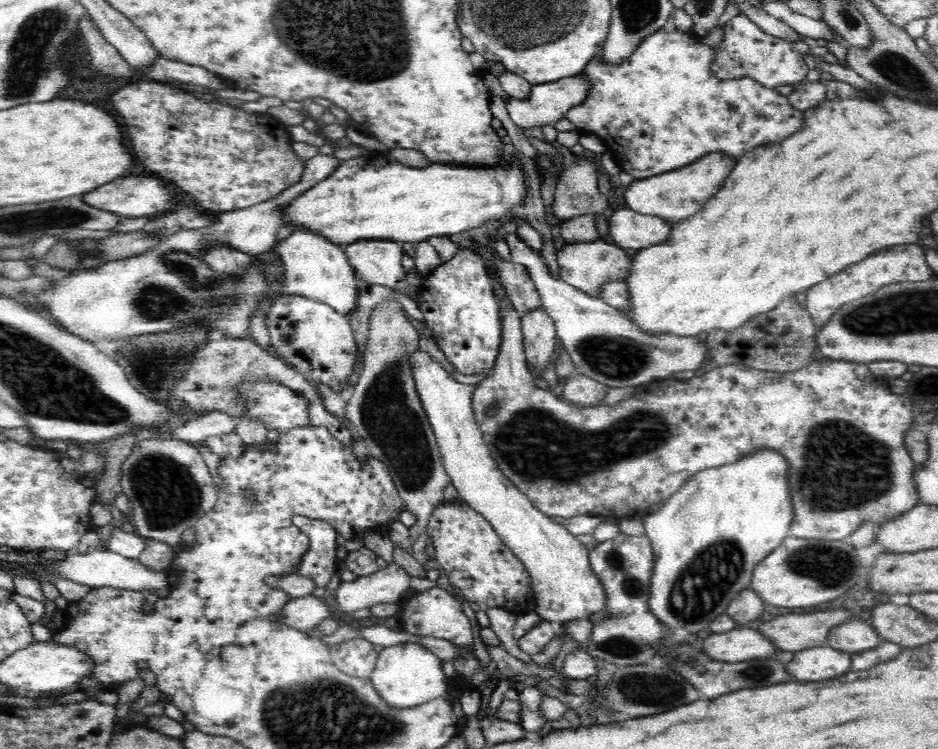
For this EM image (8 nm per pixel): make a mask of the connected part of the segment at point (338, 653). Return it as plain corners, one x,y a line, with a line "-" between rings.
360,636
334,644
329,649
334,666
351,677
368,678
376,668
378,653
373,643

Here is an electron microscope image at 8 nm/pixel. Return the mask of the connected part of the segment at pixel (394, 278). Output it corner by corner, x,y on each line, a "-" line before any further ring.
364,239
341,247
354,269
356,278
364,279
366,284
380,284
402,291
408,297
411,291
415,300
418,287
409,288
405,279
401,242

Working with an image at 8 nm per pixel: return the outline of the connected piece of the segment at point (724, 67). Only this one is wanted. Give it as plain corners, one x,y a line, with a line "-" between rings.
739,14
722,27
725,32
723,41
718,48
714,48
716,58
710,68
718,79
750,77
766,87
776,89
782,84
799,86
800,81
808,74
809,66
788,41
764,32
746,16

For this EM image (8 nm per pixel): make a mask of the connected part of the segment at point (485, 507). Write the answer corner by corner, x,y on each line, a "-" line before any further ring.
418,348
410,356
410,369
412,369
412,375
414,375
416,391
419,394
422,407
435,434
444,469
446,469
452,485
458,490
458,500
470,505
485,522
490,523
492,529
502,539
502,542
512,550
518,560
522,561
524,568
530,573
534,591
536,591
535,612
541,616
543,621
554,624
562,624
575,619
596,620
606,609
606,591
604,591
600,579
592,571
592,565
590,565
588,558
588,549
564,525
554,522
547,514
538,510
530,502
530,499
522,494
522,491
518,490
516,486
512,485
510,480
498,468
475,420
472,394
476,391
477,386
456,382
442,368
440,362
436,362
422,348

